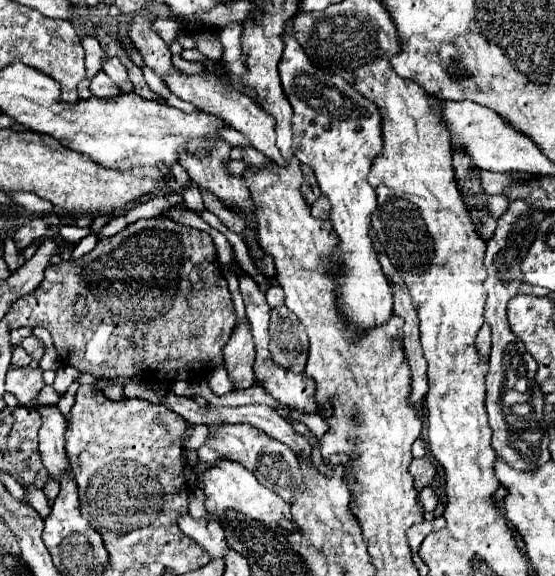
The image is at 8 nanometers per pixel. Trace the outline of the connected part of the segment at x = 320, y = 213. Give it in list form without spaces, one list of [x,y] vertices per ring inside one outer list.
[[[321,196],[319,200],[315,200],[315,204],[311,206],[311,214],[317,216],[317,218],[321,218],[321,220],[329,218],[329,210],[331,210],[331,206],[329,206],[329,202],[327,202],[325,196]]]

